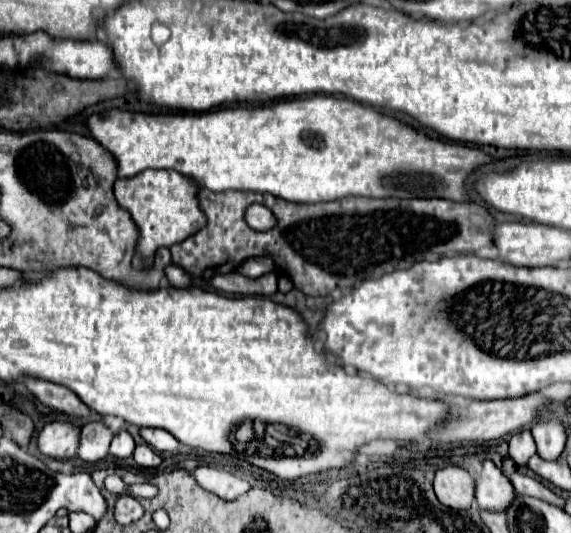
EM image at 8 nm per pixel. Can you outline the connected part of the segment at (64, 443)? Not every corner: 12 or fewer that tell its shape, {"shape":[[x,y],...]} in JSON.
{"shape":[[66,421],[44,425],[38,451],[70,459],[78,449],[78,429]]}

